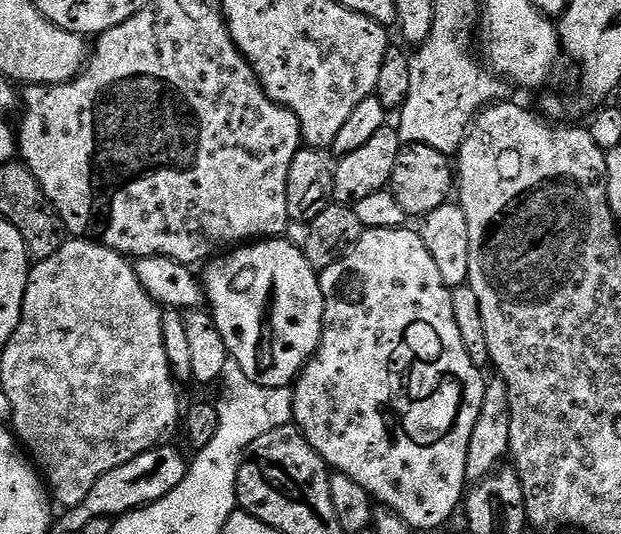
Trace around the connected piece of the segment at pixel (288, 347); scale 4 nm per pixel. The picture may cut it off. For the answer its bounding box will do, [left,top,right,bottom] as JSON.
[201,238,323,388]

